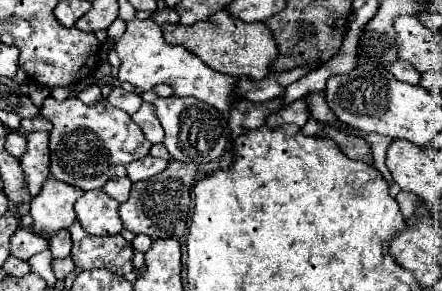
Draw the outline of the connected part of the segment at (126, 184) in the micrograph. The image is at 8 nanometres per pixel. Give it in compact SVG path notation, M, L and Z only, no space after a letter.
M117 178L117 180L109 180L103 186L103 192L111 198L115 198L117 202L125 202L129 198L129 190L131 190L131 180L129 178Z

